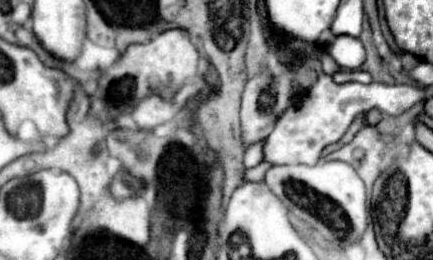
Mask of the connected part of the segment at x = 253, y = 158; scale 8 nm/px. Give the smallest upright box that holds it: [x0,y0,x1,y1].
[244,140,264,169]

